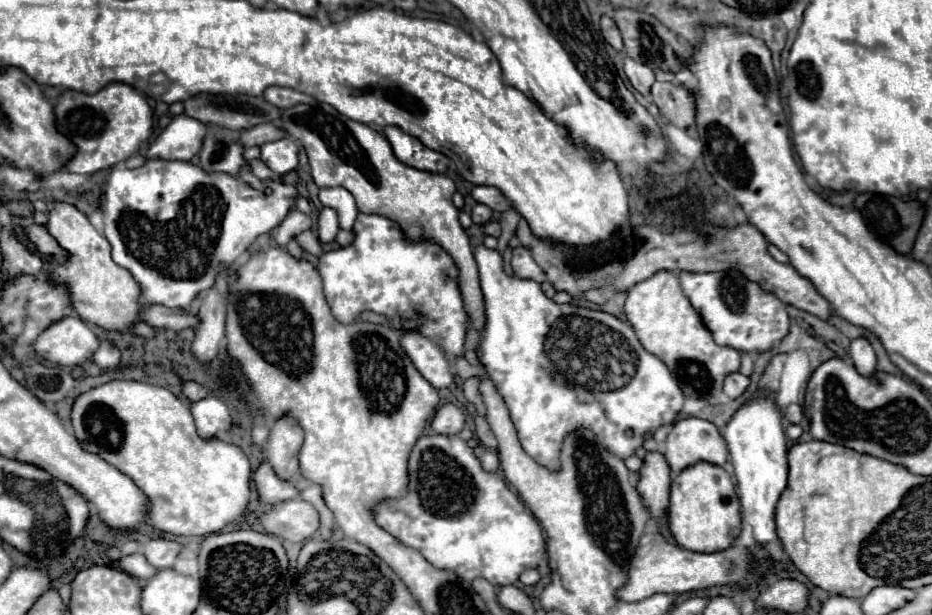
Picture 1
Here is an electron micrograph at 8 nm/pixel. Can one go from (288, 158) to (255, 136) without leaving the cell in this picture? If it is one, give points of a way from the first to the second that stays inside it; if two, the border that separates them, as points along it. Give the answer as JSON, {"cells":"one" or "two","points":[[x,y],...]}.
{"cells":"two","points":[[260,146],[272,141],[277,141],[278,139],[283,139],[287,136]]}

